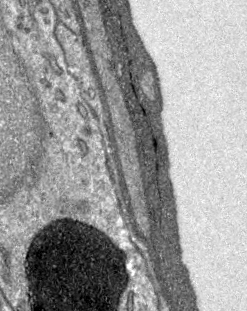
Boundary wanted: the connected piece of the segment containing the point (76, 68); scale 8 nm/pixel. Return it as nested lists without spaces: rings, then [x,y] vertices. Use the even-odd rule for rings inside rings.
[[[57,22],[55,36],[64,52],[69,71],[78,82],[82,98],[97,119],[99,131],[105,131],[105,117],[99,89],[79,33],[73,33],[63,23]]]

